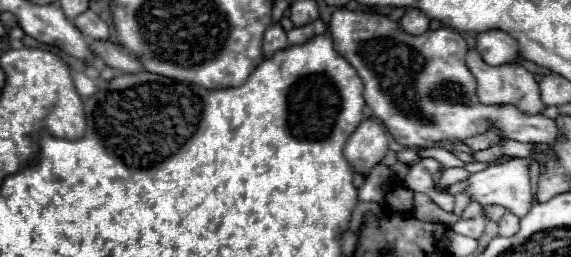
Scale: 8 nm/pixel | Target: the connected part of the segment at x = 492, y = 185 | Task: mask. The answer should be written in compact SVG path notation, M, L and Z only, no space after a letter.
M525 156L525 158L509 158L503 162L495 162L491 164L487 170L471 174L469 176L469 188L461 194L455 196L455 214L461 214L465 210L465 206L469 204L469 200L477 200L481 206L491 206L491 204L501 204L505 206L509 212L513 212L517 218L523 218L529 214L531 206L533 206L533 192L531 192L531 180L529 180L529 168L535 162L533 156Z

